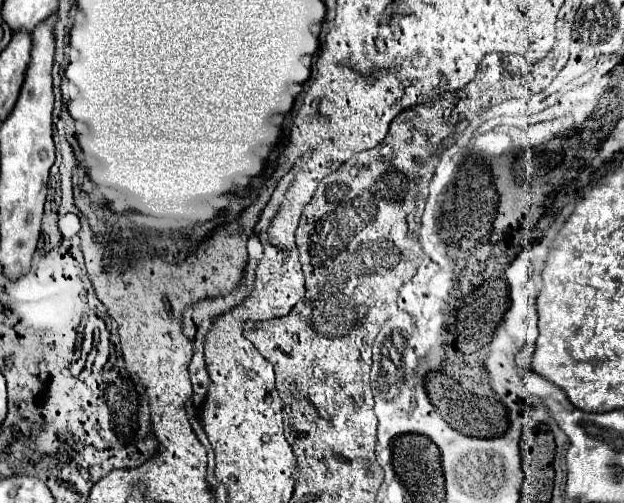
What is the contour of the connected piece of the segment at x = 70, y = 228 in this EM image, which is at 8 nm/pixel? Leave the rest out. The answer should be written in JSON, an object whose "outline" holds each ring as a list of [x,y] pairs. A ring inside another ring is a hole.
{"outline":[[[60,217],[60,231],[64,237],[76,235],[80,231],[80,219],[76,217]]]}

